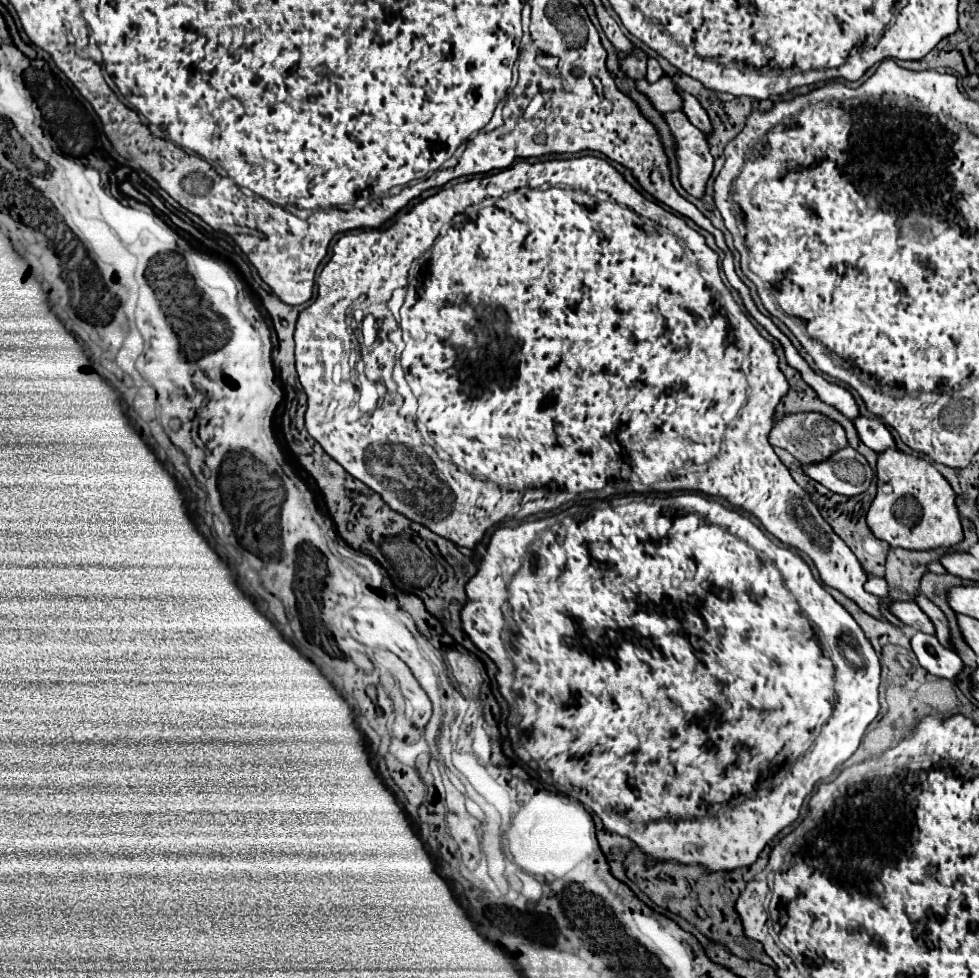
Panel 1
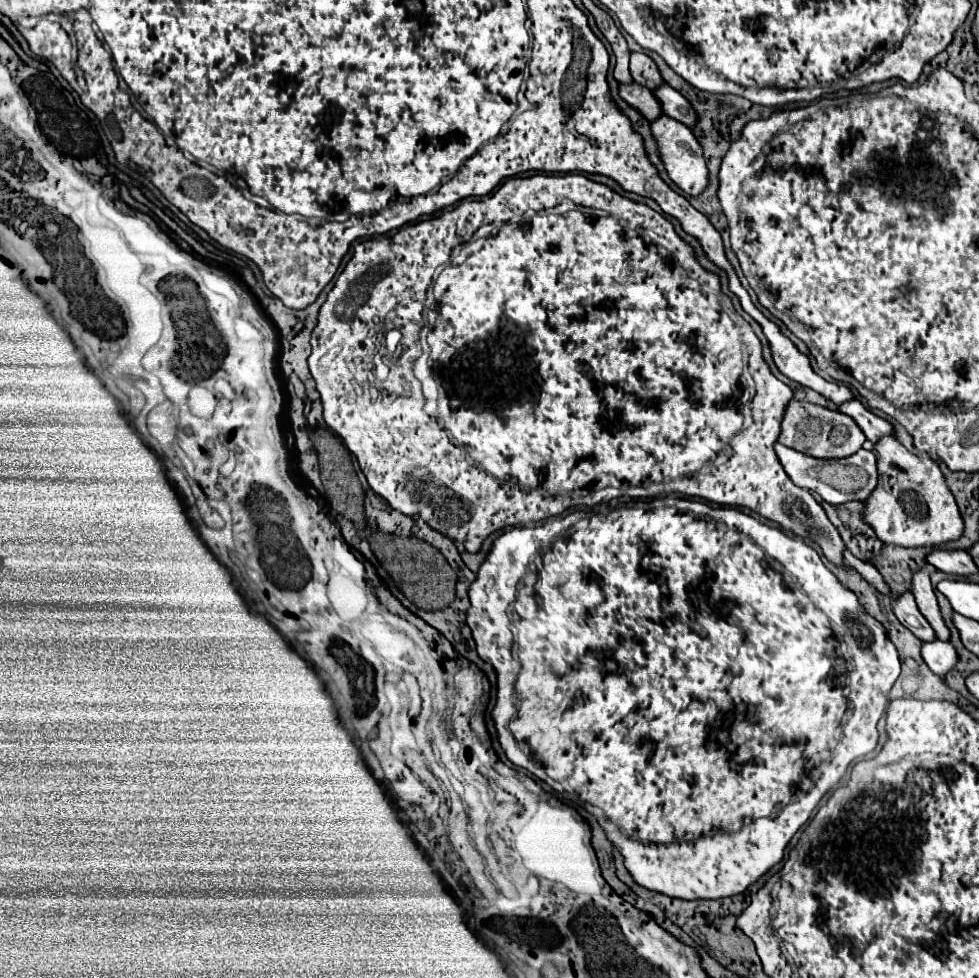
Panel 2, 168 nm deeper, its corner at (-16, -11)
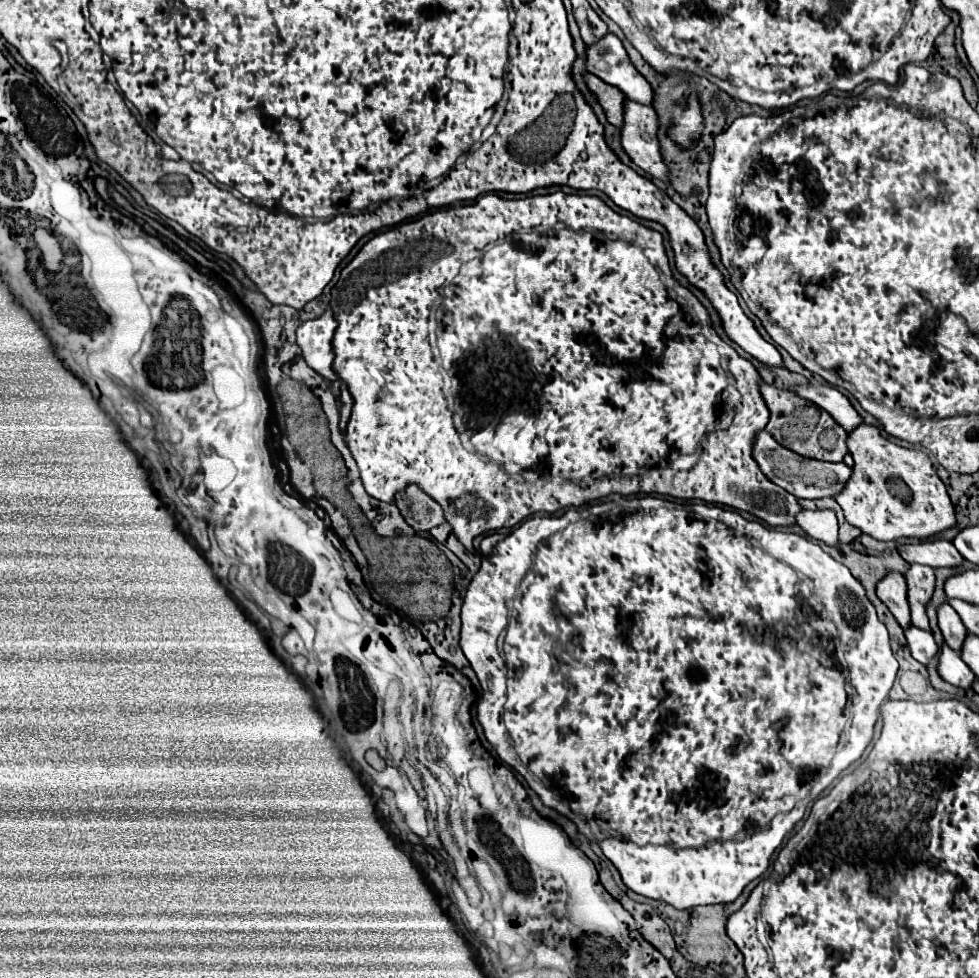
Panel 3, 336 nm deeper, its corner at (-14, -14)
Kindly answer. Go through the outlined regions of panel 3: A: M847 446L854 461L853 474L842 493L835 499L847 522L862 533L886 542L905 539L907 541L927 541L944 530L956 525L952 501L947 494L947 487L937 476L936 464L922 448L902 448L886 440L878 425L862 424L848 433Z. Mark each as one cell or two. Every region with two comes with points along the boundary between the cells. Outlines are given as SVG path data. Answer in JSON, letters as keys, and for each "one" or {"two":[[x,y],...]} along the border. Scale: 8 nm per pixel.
{"A":"one"}

